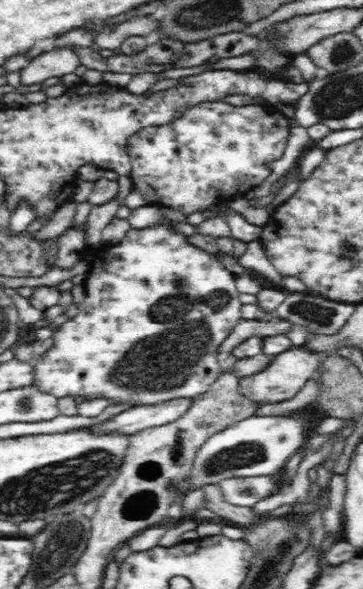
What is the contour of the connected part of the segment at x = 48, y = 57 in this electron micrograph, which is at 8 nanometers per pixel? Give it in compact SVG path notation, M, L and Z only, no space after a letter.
M53 48L43 52L39 57L29 61L29 65L21 70L22 85L43 84L51 77L60 78L69 75L81 66L81 60L71 48Z

